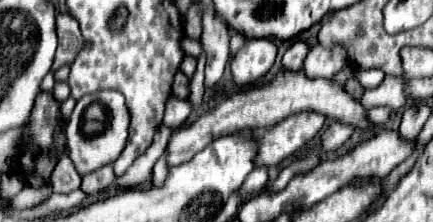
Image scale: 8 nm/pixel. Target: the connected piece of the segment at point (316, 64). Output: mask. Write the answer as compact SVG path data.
M320 44L312 46L310 54L304 60L304 72L308 78L326 78L330 80L346 66L346 50L342 52L340 46L324 48Z

